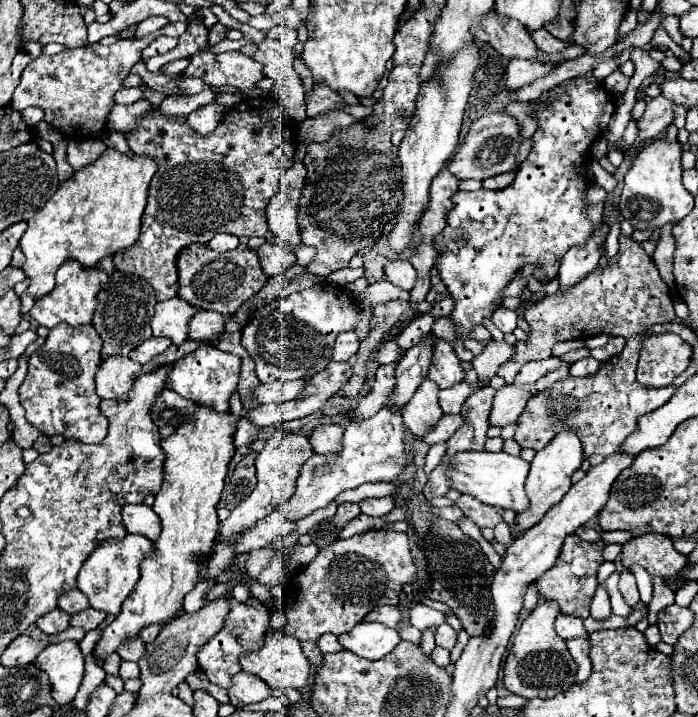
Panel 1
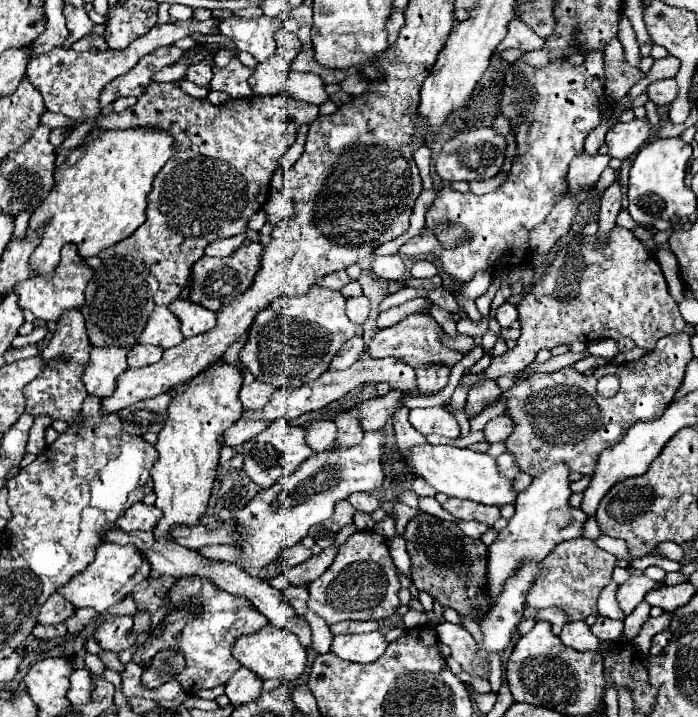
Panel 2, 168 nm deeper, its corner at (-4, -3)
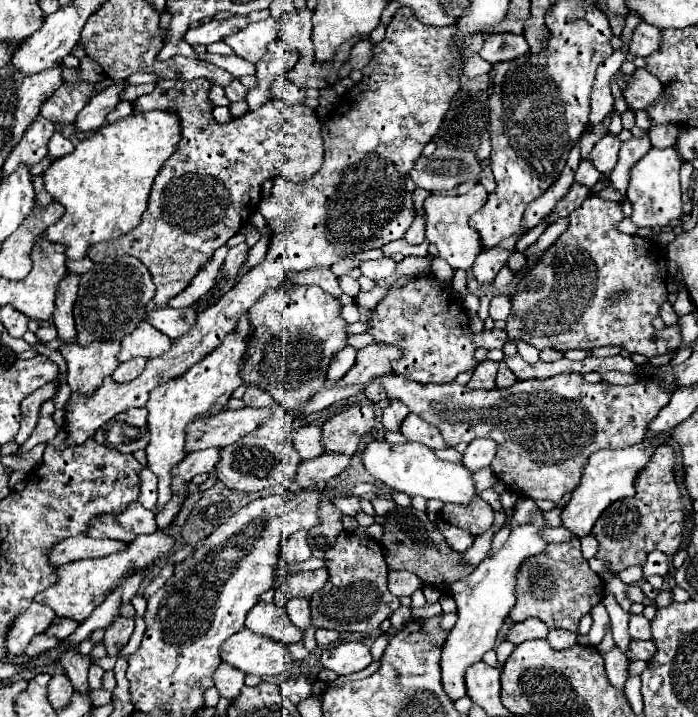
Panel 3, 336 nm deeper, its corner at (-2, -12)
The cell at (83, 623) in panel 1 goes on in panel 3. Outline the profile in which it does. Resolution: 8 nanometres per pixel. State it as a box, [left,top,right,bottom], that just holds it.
[47,618,79,640]

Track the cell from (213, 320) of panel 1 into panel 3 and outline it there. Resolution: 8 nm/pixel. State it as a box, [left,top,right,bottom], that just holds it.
[145,308,197,340]

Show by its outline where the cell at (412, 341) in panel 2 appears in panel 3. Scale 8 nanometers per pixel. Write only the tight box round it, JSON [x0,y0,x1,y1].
[339,344,403,384]

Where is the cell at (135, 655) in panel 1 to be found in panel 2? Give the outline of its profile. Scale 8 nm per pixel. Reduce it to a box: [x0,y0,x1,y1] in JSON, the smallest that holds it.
[93,617,137,651]

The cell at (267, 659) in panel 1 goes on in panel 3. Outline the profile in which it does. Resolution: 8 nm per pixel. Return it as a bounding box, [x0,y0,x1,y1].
[221,628,293,678]

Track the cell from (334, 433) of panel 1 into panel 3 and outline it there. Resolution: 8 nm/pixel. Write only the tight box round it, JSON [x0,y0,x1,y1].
[291,426,323,460]

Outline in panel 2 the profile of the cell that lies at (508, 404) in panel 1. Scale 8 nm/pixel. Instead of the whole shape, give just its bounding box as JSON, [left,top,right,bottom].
[483,415,513,445]

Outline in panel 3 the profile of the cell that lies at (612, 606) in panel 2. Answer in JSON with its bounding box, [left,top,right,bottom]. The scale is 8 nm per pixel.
[589,602,609,646]

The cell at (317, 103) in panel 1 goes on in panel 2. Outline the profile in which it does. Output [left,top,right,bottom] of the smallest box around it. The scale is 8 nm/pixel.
[285,71,329,105]

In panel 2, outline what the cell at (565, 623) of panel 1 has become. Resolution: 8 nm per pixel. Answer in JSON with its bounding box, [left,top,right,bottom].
[535,607,567,635]

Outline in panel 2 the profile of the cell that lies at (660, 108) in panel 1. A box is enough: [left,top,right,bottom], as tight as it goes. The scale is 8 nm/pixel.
[605,119,651,159]

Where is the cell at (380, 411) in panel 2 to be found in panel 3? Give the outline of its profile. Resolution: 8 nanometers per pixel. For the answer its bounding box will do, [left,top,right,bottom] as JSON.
[321,406,375,454]

